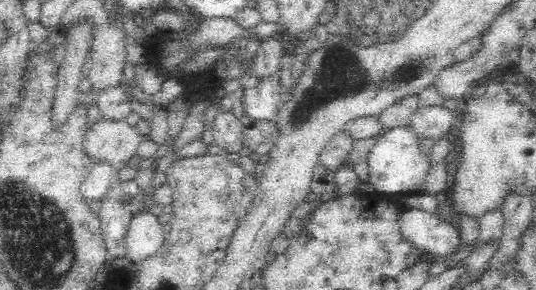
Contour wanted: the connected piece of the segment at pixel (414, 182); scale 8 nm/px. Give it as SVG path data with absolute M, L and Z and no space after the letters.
M410 125L392 128L386 131L379 141L369 149L366 161L368 163L369 185L380 193L418 192L422 179L429 172L428 155L418 149L418 139L412 134Z

